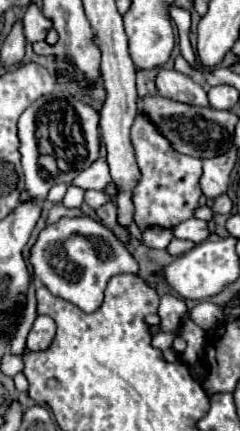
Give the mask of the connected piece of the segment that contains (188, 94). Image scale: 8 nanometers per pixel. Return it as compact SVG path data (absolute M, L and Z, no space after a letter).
M161 69L157 75L157 89L163 97L177 101L177 103L187 103L187 105L197 105L197 107L209 107L207 101L207 91L203 85L195 83L191 77L177 73L175 69Z

